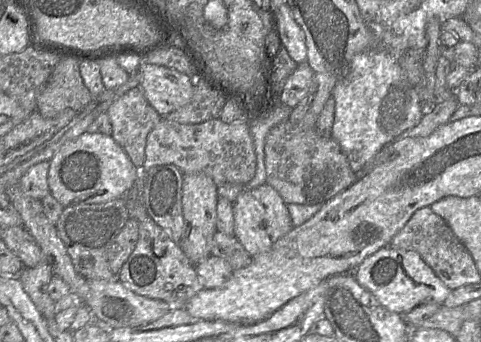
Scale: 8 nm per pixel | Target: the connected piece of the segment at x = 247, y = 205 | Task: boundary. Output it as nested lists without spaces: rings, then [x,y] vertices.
[[[266,183],[242,191],[233,202],[233,214],[234,236],[252,257],[268,251],[277,240],[293,228],[287,204],[279,193]]]

